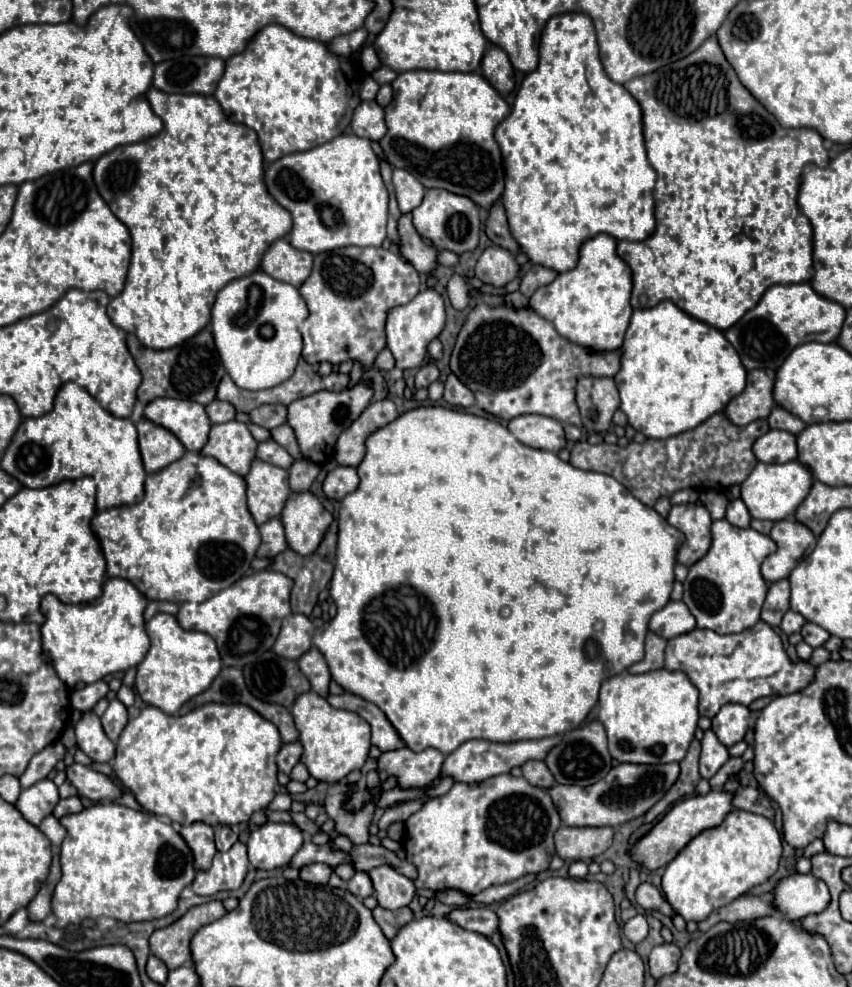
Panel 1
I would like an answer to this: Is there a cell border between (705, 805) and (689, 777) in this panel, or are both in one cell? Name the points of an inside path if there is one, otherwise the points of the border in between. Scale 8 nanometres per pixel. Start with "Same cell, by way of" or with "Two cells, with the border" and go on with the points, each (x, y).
Two cells, with the border (665, 814), (670, 809), (671, 805), (674, 805), (676, 802), (679, 802), (680, 800), (683, 800), (685, 797), (690, 797), (691, 795), (696, 794)

